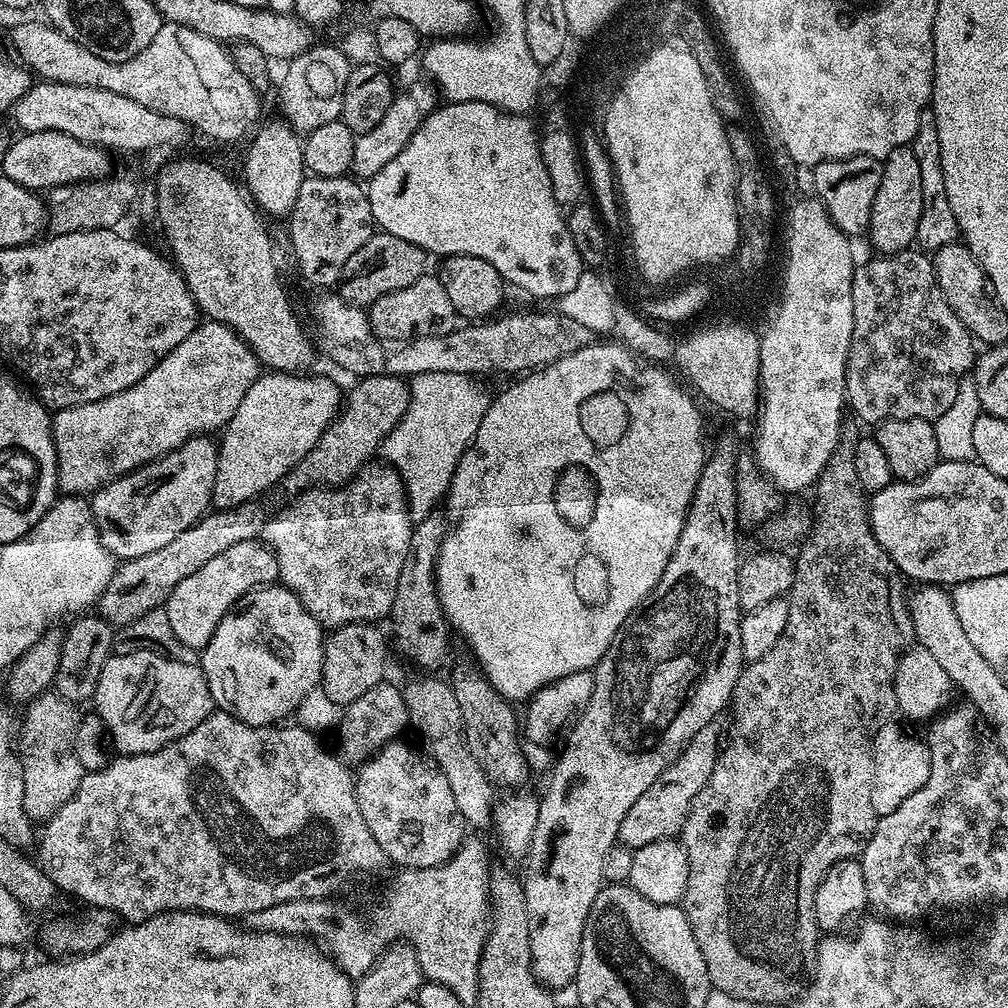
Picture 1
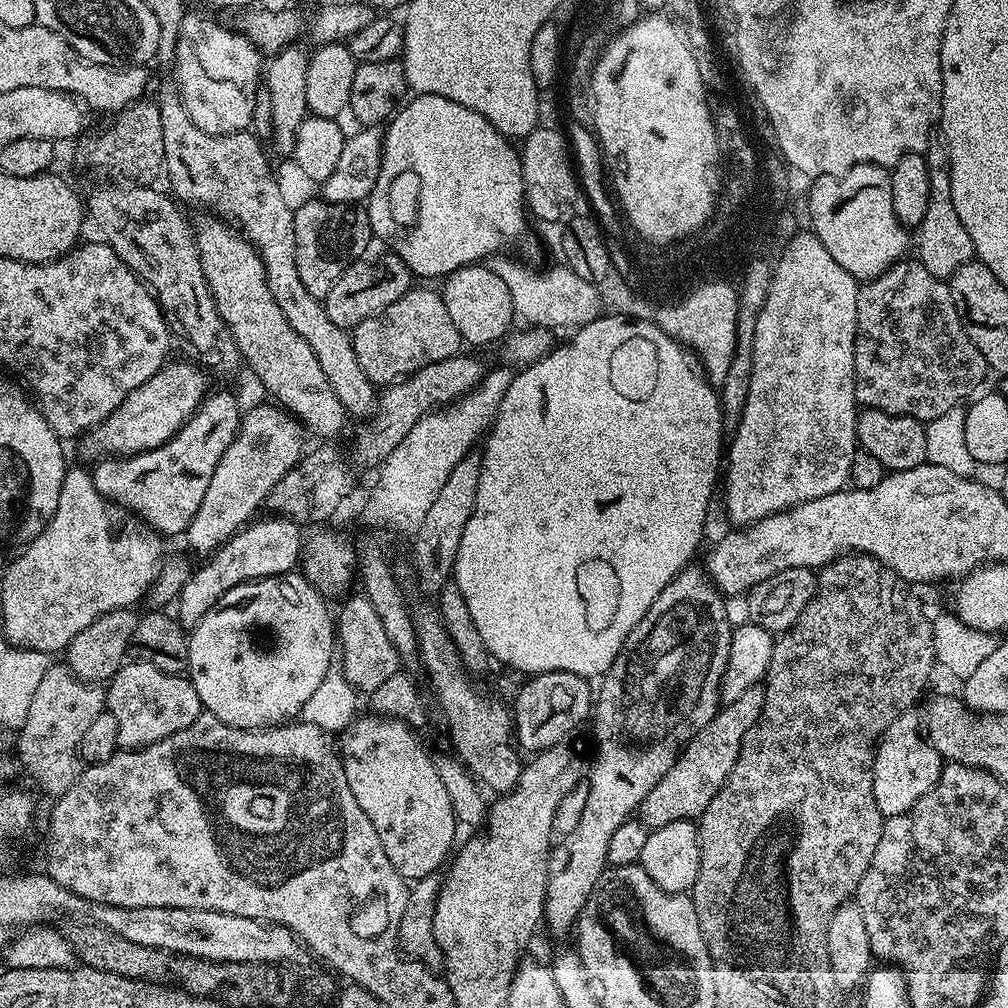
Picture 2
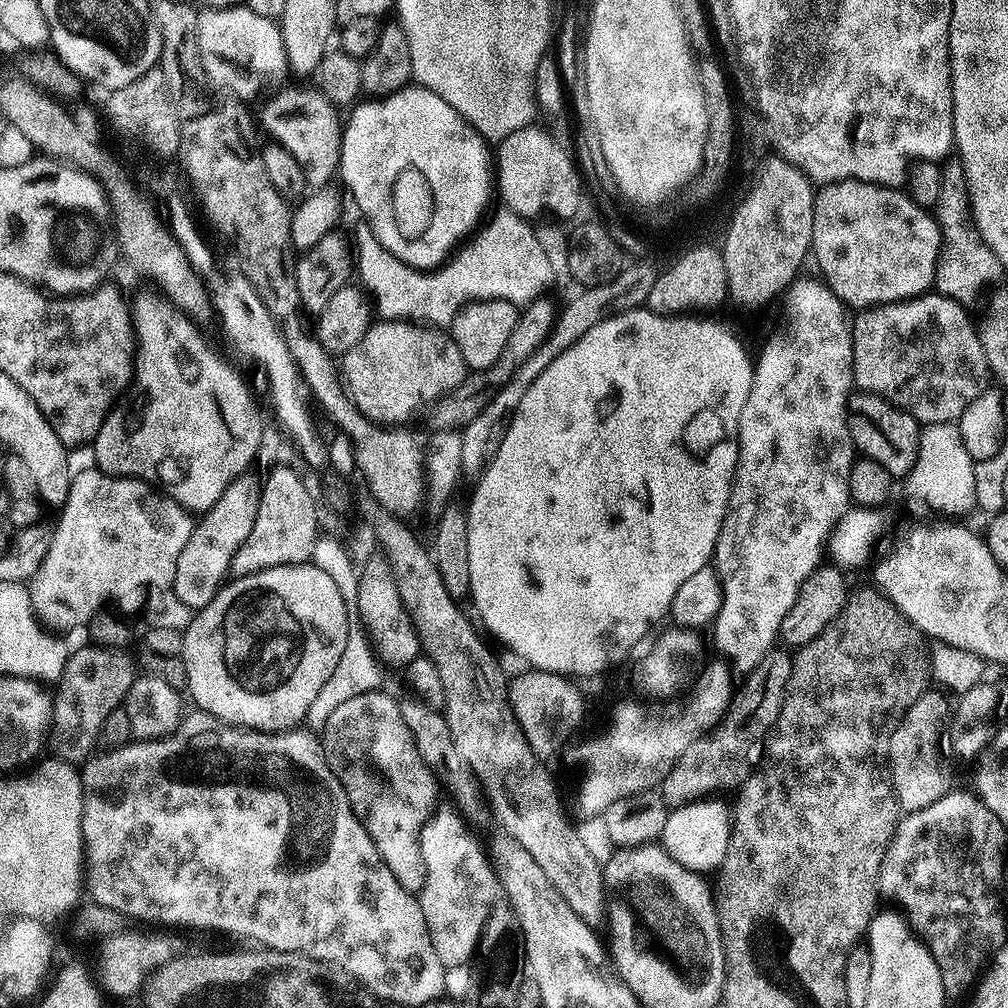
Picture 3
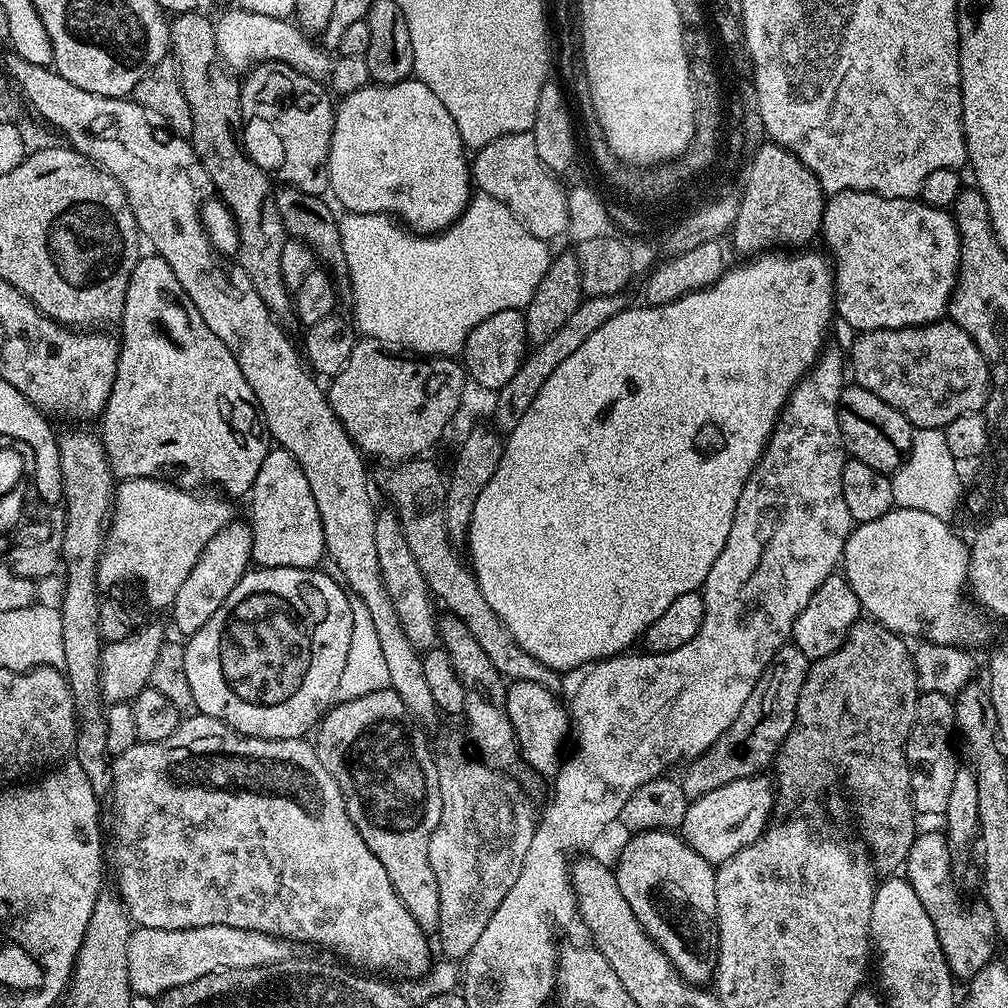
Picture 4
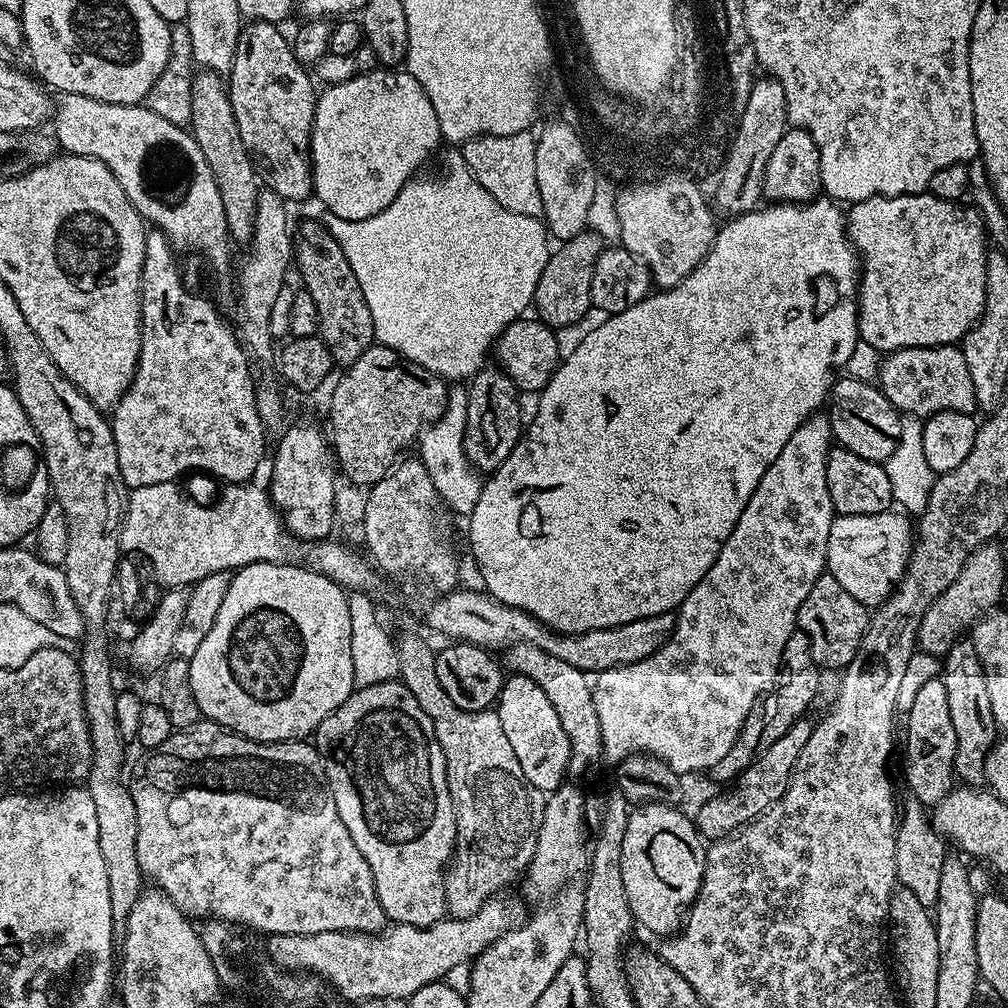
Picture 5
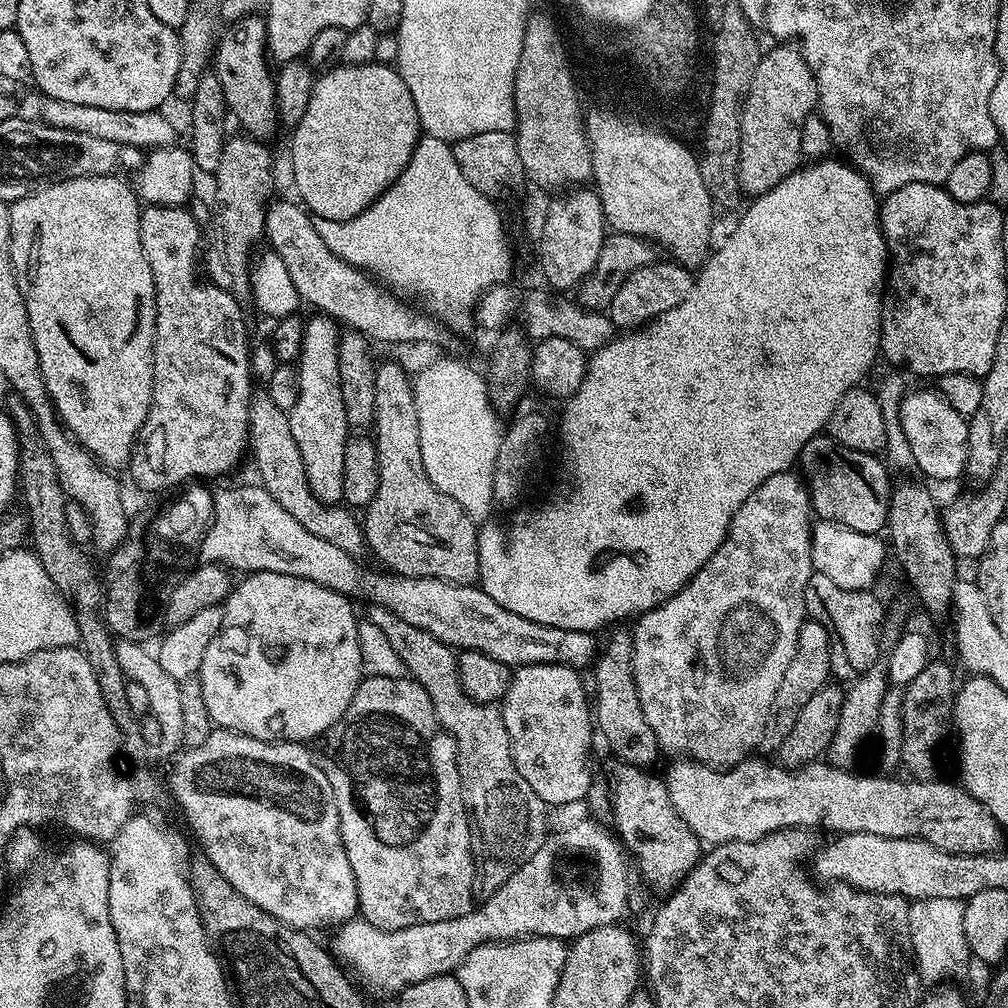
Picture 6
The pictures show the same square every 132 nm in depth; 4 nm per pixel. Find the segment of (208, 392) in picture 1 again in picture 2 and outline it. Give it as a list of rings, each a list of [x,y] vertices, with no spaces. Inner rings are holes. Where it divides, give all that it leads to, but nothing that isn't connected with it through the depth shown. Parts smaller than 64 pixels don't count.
[[[180,360],[177,364],[172,363],[165,363],[164,367],[158,370],[158,374],[154,374],[154,378],[142,382],[142,386],[138,386],[138,390],[131,392],[122,402],[122,406],[118,406],[118,410],[109,414],[92,431],[84,433],[82,443],[92,458],[104,458],[109,454],[119,458],[121,456],[136,456],[139,452],[149,452],[151,448],[157,448],[167,442],[196,413],[209,391],[208,384],[204,381],[205,369],[196,362],[187,364],[186,361]]]

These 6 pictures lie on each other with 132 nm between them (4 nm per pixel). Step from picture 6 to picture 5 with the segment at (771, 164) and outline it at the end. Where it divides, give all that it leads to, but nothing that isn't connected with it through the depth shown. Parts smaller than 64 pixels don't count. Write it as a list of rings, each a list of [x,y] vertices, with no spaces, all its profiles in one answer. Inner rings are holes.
[[[760,78],[757,79],[754,89],[756,92],[752,92],[752,104],[748,104],[748,112],[744,112],[744,128],[740,128],[740,140],[736,140],[736,148],[732,148],[732,160],[728,160],[728,180],[724,180],[724,188],[720,188],[720,204],[724,204],[724,208],[732,208],[735,216],[753,211],[760,204],[756,198],[756,184],[752,184],[752,180],[756,180],[756,172],[760,172],[760,160],[770,158],[770,150],[774,150],[788,124],[788,115],[784,109],[784,91],[779,82],[771,78]],[[740,180],[748,180],[748,184],[752,184],[752,188],[744,188],[744,200],[740,200]]]

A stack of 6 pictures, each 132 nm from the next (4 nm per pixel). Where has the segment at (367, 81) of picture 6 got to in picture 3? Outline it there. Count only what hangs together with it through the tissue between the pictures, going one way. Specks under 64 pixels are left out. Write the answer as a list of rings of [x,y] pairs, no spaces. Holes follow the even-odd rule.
[[[419,86],[363,102],[346,116],[340,137],[338,176],[352,191],[352,200],[364,215],[363,223],[372,229],[383,248],[412,268],[435,270],[453,255],[461,241],[477,231],[485,215],[484,207],[494,196],[494,156],[489,141],[450,102]]]

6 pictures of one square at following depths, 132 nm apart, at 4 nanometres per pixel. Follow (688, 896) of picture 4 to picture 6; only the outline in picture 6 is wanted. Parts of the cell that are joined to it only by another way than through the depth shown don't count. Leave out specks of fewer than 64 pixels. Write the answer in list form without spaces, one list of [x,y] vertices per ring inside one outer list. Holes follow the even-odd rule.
[[[613,763],[608,772],[606,788],[610,793],[612,820],[616,823],[614,832],[625,849],[640,863],[640,872],[648,884],[656,888],[672,890],[687,876],[702,855],[702,842],[682,822],[670,802],[668,785],[655,776],[655,771],[625,764]]]

